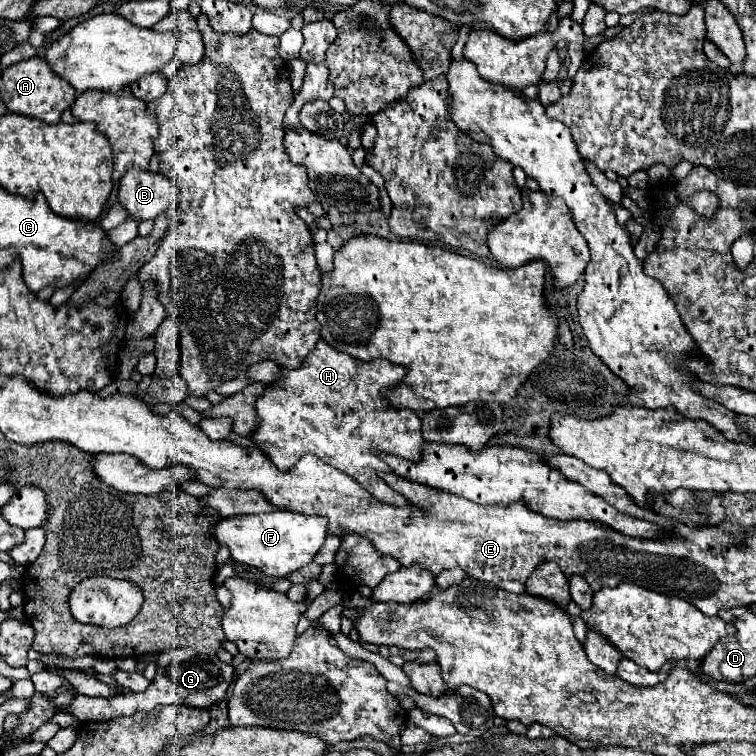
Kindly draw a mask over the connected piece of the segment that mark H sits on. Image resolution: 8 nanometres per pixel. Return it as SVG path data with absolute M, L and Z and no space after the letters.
M320 340L316 350L312 350L298 368L280 368L280 376L258 396L258 426L250 440L282 472L312 452L322 462L354 478L372 496L378 494L392 506L406 506L406 500L394 490L388 490L388 486L380 482L380 476L376 476L378 472L390 472L378 458L382 452L406 460L420 458L424 440L418 414L412 410L394 410L380 396L384 390L398 386L406 372L406 368L384 358L368 362L356 360Z

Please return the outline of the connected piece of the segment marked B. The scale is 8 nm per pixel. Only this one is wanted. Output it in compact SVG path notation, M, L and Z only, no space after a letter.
M132 166L120 180L118 198L132 218L152 220L168 210L172 200L178 198L178 190L164 174Z

